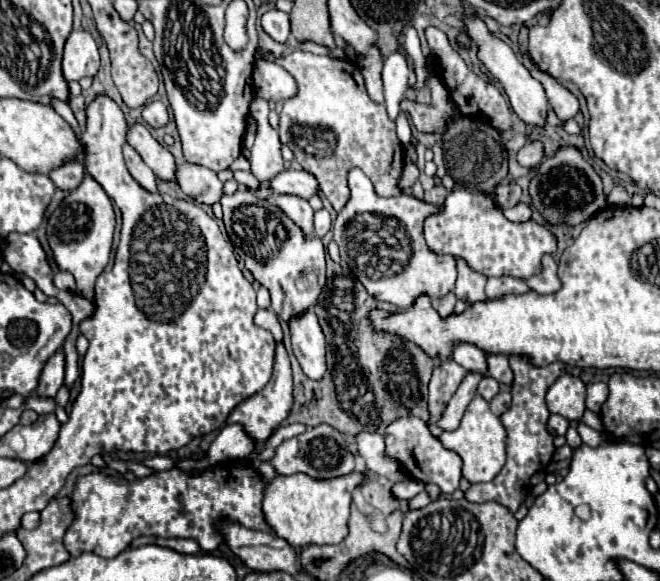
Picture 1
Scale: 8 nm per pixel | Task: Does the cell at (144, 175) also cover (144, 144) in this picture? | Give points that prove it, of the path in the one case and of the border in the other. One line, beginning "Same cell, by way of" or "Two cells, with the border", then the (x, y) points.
Two cells, with the border (127, 143), (141, 155), (143, 162), (156, 174), (156, 179)

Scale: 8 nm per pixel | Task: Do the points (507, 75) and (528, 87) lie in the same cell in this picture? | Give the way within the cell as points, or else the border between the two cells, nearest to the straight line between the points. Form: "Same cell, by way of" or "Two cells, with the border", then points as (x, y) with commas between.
Same cell, by way of (517, 80)

